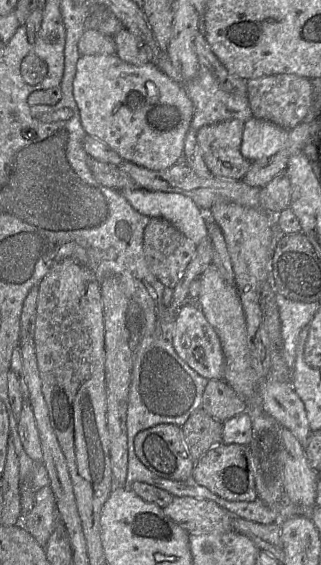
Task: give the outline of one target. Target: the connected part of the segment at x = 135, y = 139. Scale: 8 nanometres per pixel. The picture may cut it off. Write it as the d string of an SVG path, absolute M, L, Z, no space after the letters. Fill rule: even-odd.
M116 54L81 56L73 94L86 134L104 142L124 161L164 170L183 159L194 104L184 84L169 77L155 63L133 65Z

